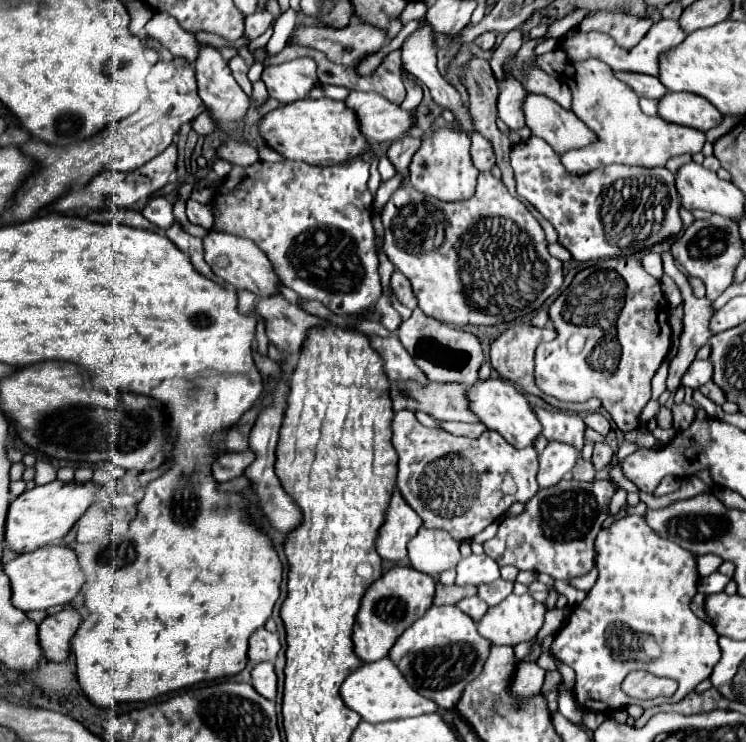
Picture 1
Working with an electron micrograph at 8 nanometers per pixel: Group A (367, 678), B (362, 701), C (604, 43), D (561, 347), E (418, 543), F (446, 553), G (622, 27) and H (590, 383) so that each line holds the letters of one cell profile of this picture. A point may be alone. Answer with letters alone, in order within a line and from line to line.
A B
C
D H
E F
G

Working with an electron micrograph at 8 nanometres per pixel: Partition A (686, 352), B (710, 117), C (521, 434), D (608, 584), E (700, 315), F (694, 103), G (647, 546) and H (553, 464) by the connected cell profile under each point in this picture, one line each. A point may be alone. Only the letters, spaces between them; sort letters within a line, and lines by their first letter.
A E
B F
C
D G
H

